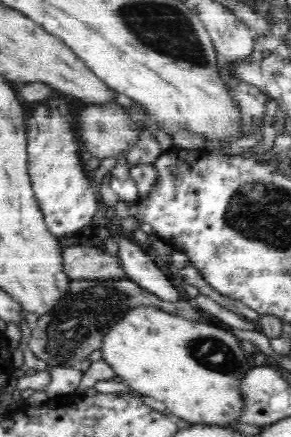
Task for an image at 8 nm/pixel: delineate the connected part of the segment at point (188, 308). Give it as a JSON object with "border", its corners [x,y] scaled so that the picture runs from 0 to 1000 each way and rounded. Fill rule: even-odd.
{"border":[[[443,638],[402,645],[251,641],[203,693],[206,703],[189,703],[162,721],[134,725],[127,748],[110,753],[100,776],[100,796],[120,817],[175,840],[247,838],[299,822],[316,803],[344,799],[357,767],[416,735],[433,712],[454,703],[519,700],[674,737],[725,741],[725,721],[660,689],[560,689]]]}

